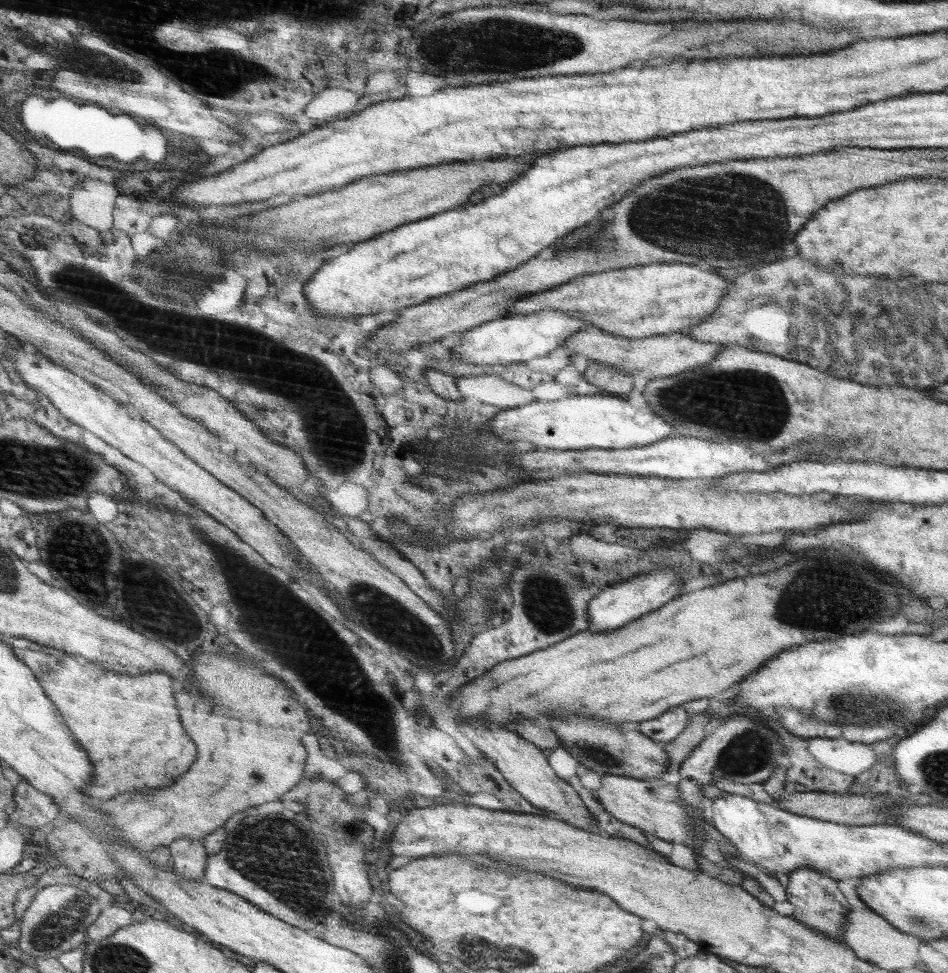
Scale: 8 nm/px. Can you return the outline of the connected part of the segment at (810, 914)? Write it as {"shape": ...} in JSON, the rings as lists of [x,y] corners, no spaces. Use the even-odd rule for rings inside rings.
{"shape":[[[800,868],[791,872],[789,876],[787,901],[795,908],[795,912],[791,916],[828,938],[843,942],[843,924],[848,919],[847,914],[851,910],[847,899],[838,888],[838,882],[826,874],[810,868]]]}

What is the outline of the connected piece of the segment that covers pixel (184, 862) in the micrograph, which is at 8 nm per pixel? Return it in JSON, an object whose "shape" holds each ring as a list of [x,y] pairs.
{"shape":[[[180,837],[172,843],[173,866],[183,878],[206,881],[211,852],[202,839]]]}

